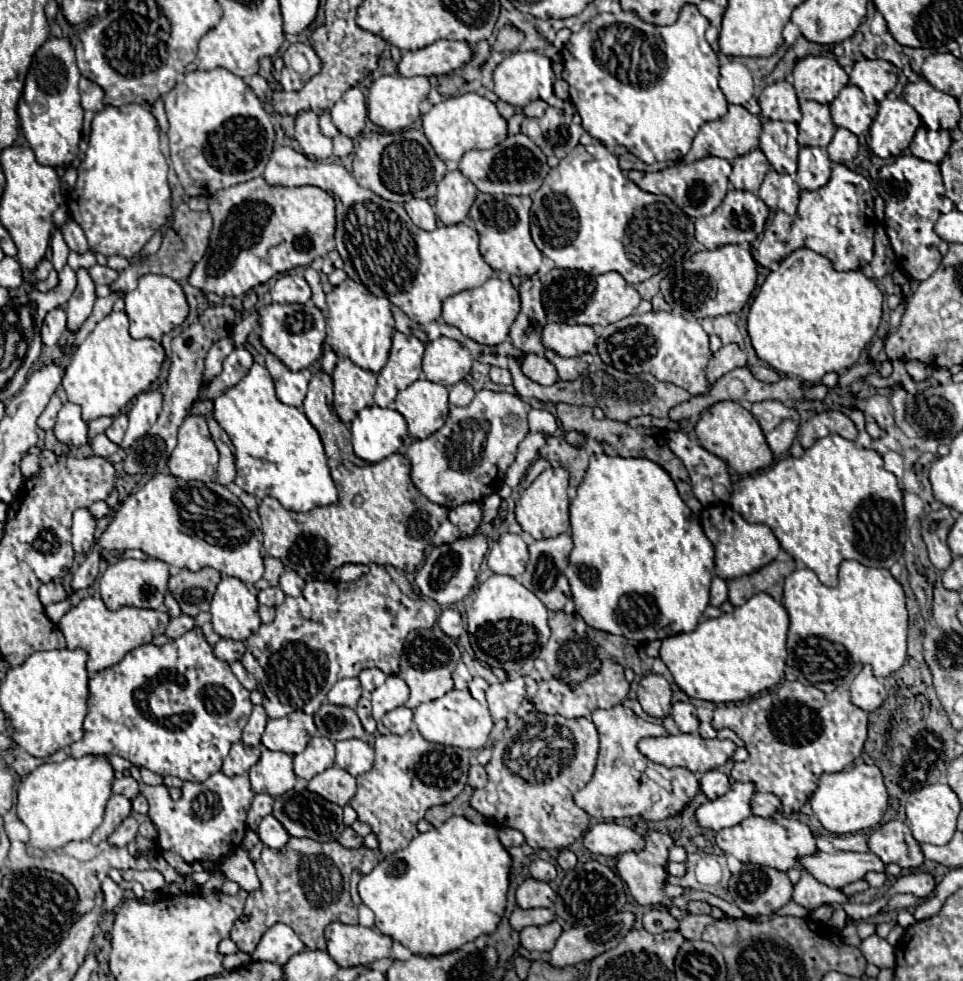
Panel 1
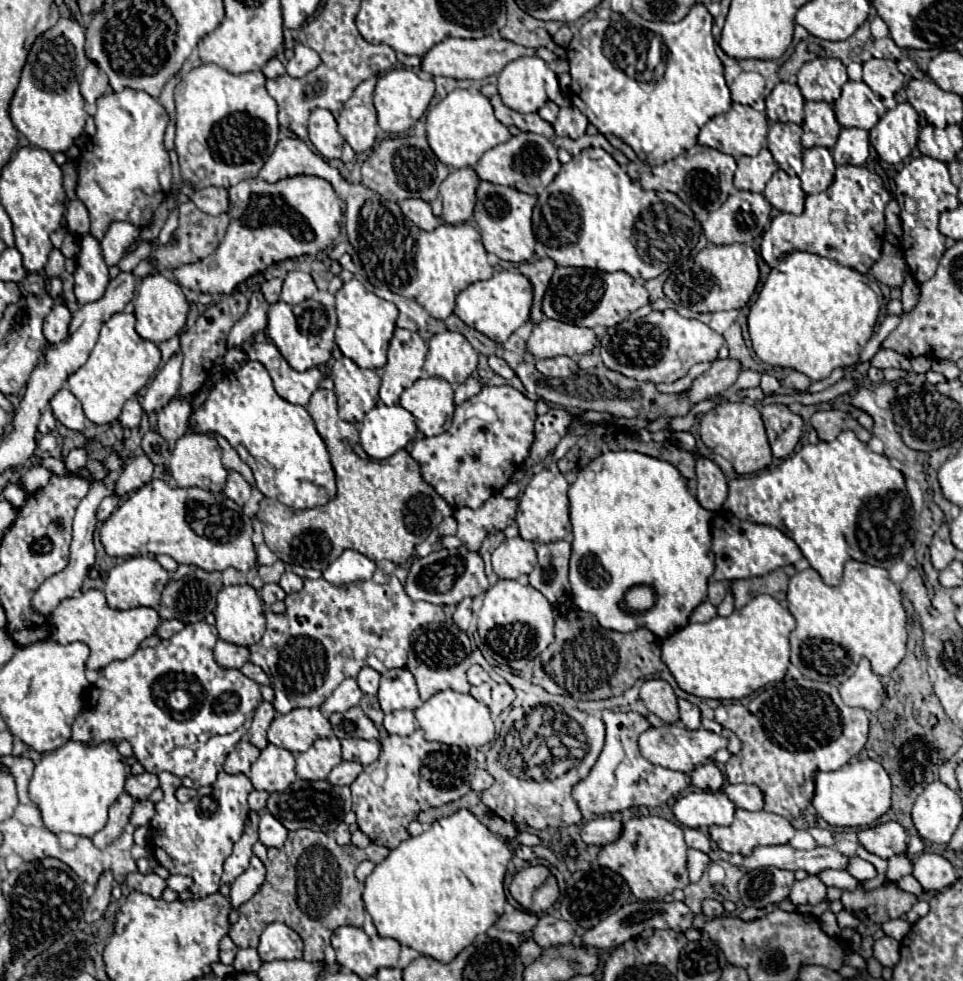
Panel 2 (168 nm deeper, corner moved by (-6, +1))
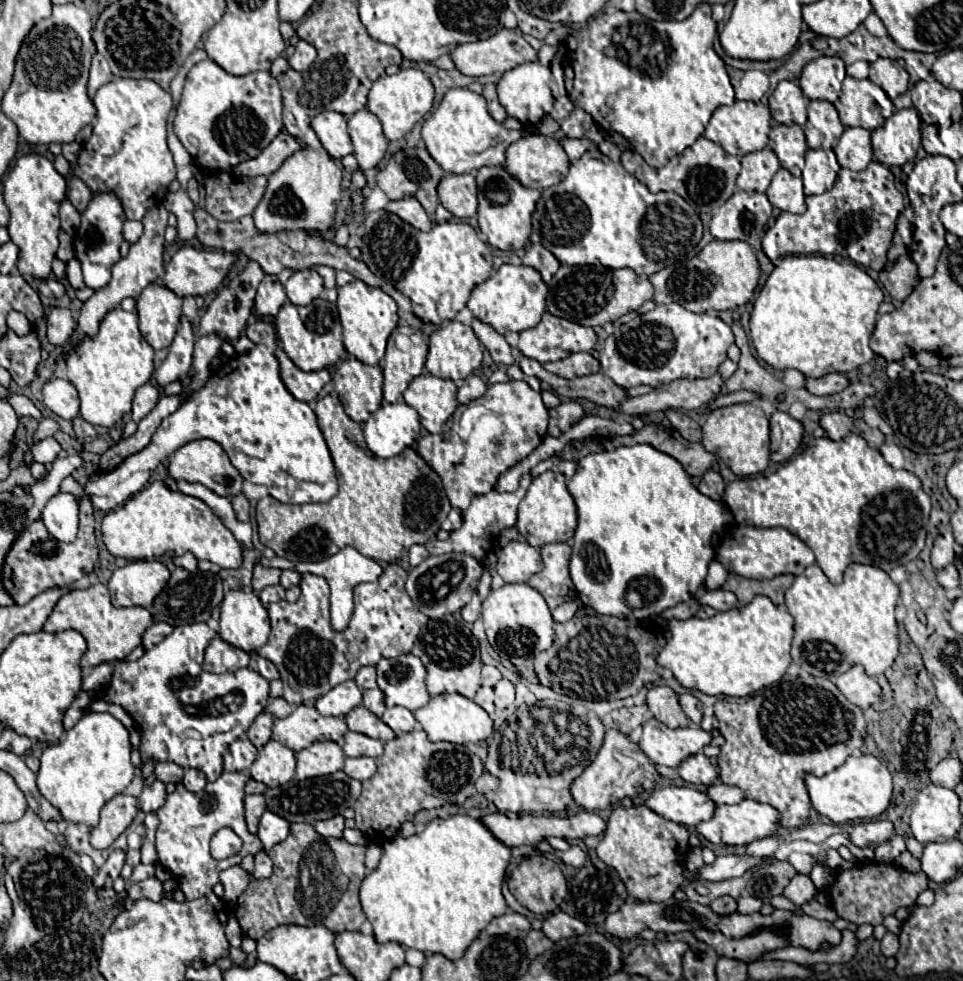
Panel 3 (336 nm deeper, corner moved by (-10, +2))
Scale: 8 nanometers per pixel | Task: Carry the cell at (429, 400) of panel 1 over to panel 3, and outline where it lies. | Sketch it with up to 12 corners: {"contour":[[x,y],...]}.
{"contour":[[417,375],[403,393],[429,433],[457,407],[453,381]]}

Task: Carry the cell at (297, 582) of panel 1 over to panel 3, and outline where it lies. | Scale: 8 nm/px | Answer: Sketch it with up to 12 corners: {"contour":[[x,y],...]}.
{"contour":[[285,569],[281,575],[281,587],[289,589],[299,585],[301,575],[293,569]]}

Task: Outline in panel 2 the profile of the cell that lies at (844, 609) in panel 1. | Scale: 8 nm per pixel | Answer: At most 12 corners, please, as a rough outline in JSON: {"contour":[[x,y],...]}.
{"contour":[[849,560],[839,586],[789,580],[791,664],[839,686],[861,658],[887,676],[907,614],[885,568]]}

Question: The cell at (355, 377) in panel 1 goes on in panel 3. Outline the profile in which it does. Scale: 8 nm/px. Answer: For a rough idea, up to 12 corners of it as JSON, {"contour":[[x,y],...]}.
{"contour":[[349,357],[333,383],[345,413],[367,421],[383,400],[383,371]]}

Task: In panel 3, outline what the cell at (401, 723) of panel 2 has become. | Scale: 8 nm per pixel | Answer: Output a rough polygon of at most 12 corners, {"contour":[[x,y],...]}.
{"contour":[[399,705],[387,707],[383,719],[393,731],[413,731],[415,717]]}

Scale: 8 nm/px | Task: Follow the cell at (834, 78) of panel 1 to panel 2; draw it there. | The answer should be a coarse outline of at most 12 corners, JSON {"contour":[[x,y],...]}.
{"contour":[[837,58],[805,62],[797,86],[805,100],[829,104],[847,80]]}

